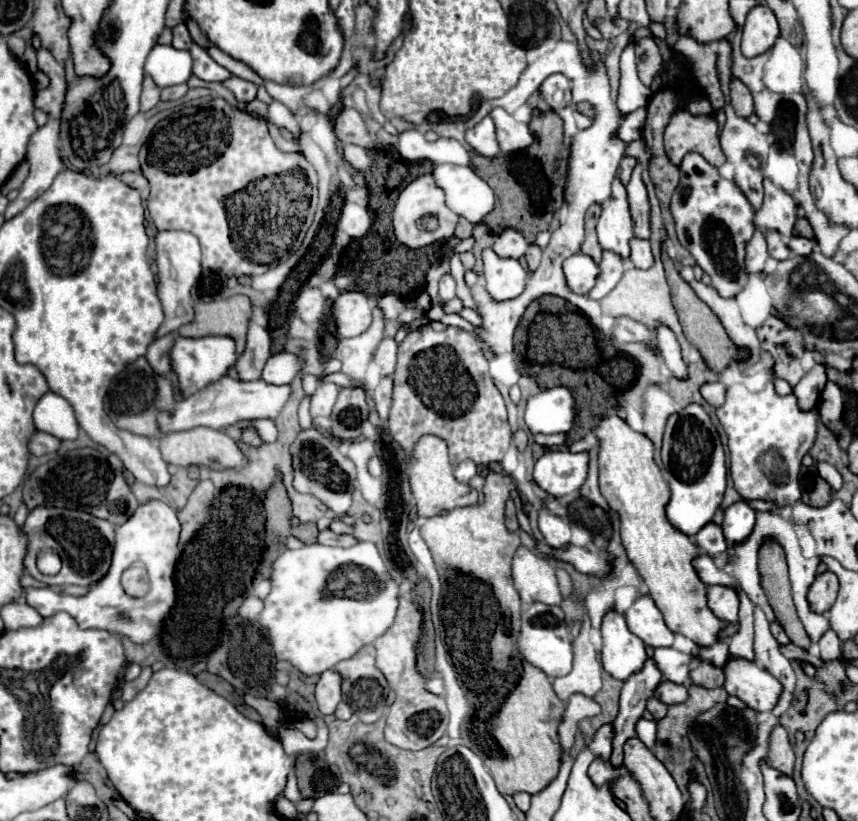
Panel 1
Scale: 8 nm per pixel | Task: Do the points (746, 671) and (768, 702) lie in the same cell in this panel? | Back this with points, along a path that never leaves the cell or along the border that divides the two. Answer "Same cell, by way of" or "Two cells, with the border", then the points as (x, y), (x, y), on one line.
Same cell, by way of (757, 688)

